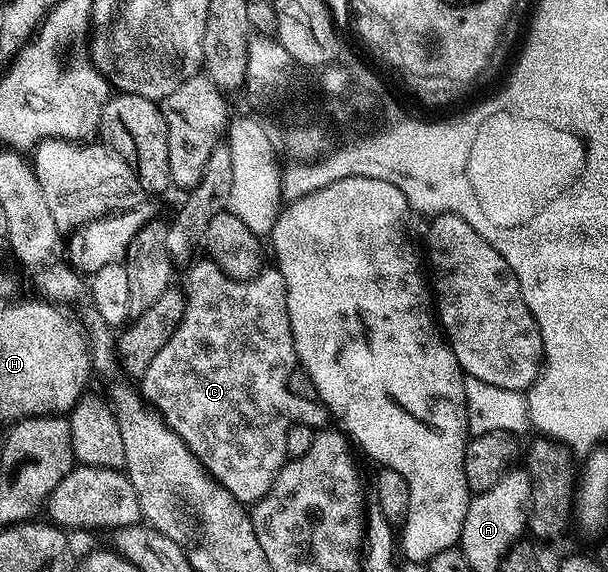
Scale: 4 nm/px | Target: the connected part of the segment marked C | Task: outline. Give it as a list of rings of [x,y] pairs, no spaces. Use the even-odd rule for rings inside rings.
[[[199,257],[186,268],[186,271],[185,294],[187,296],[187,304],[185,305],[185,317],[181,317],[173,337],[169,337],[169,341],[165,341],[161,353],[157,353],[157,357],[153,357],[153,361],[149,361],[149,369],[145,369],[145,373],[141,376],[141,383],[143,383],[141,394],[144,400],[163,416],[164,421],[187,442],[187,448],[198,457],[199,462],[203,464],[203,468],[221,486],[229,489],[229,493],[233,493],[233,497],[237,497],[239,503],[255,505],[265,498],[268,491],[271,490],[275,475],[283,468],[284,463],[289,458],[287,433],[291,428],[291,424],[306,423],[308,425],[316,425],[315,423],[322,421],[325,411],[322,406],[309,405],[308,400],[289,393],[289,385],[287,384],[289,373],[297,366],[297,360],[295,357],[293,329],[289,325],[287,290],[279,270],[264,269],[252,279],[234,279],[226,275],[212,259]]]

